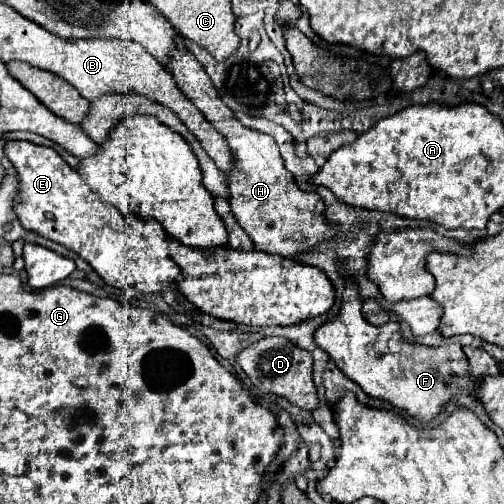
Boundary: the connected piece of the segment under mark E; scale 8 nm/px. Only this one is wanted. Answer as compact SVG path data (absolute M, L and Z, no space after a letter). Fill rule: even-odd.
M11 141L7 143L5 153L19 175L15 213L25 229L33 229L35 233L79 253L111 287L135 287L141 293L163 293L183 277L179 265L169 257L169 237L161 225L157 221L127 217L113 205L105 203L55 149L27 141Z

